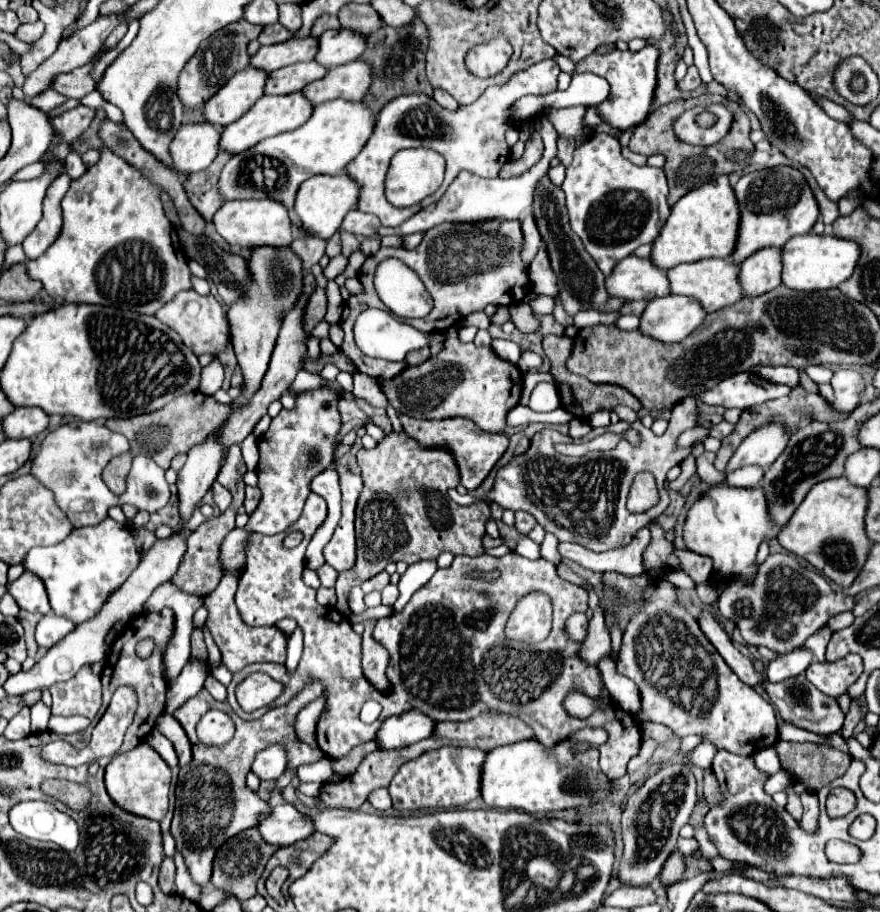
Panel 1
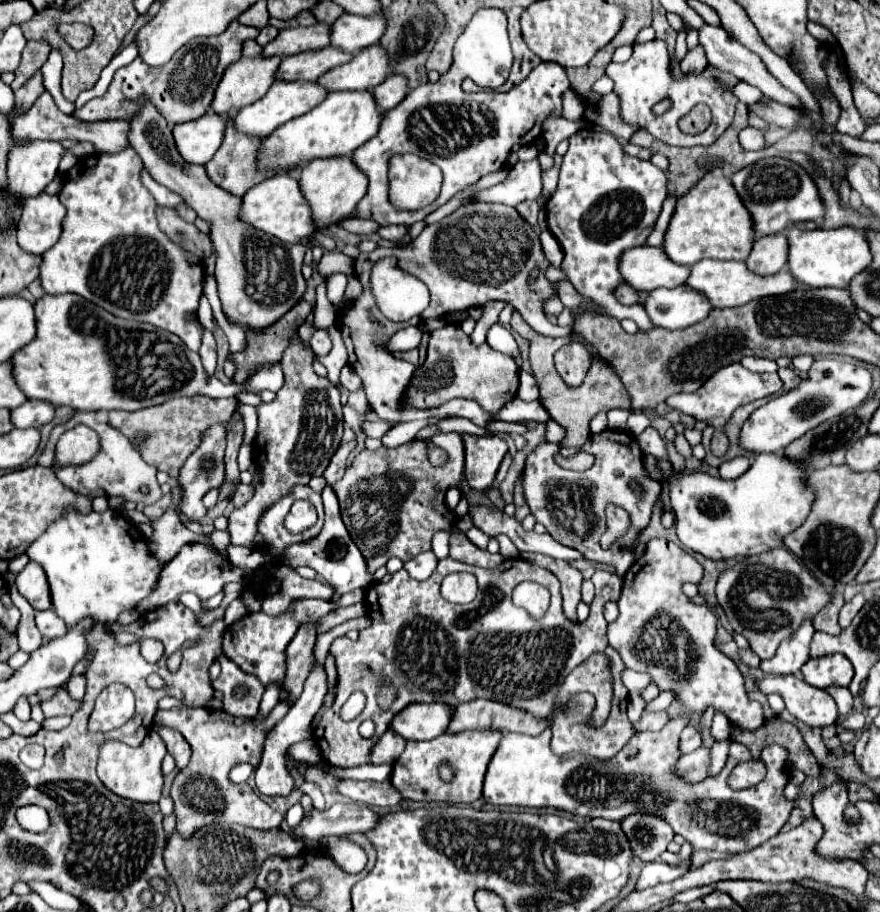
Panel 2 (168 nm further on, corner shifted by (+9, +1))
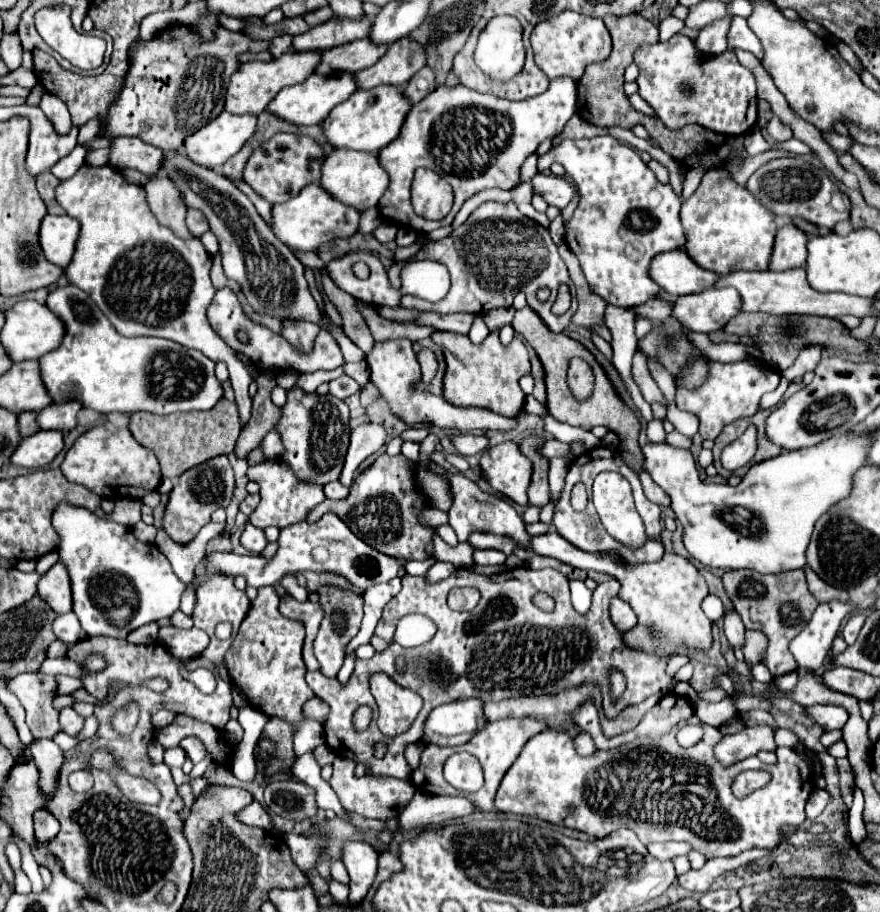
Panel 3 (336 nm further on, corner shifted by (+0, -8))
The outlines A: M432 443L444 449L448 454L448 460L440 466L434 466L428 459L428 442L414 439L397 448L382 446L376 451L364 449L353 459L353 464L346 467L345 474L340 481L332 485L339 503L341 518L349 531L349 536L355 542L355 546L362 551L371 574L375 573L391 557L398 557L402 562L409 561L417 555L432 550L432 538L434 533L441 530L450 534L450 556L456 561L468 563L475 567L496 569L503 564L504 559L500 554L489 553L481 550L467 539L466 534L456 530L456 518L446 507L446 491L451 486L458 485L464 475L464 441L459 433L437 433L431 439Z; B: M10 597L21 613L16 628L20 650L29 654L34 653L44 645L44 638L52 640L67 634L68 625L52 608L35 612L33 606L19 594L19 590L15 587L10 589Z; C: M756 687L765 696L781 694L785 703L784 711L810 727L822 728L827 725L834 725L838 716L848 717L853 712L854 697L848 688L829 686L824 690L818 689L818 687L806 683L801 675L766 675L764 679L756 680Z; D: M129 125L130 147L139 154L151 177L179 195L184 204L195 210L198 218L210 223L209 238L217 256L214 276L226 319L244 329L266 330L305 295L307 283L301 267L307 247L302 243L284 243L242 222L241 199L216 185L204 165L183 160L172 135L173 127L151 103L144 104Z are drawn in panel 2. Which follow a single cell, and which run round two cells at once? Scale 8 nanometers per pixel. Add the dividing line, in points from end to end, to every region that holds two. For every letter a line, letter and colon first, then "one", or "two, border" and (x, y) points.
A: one
B: two, border (36, 612), (34, 614), (34, 623), (44, 637)
C: two, border (823, 690), (834, 700), (838, 715)
D: one

